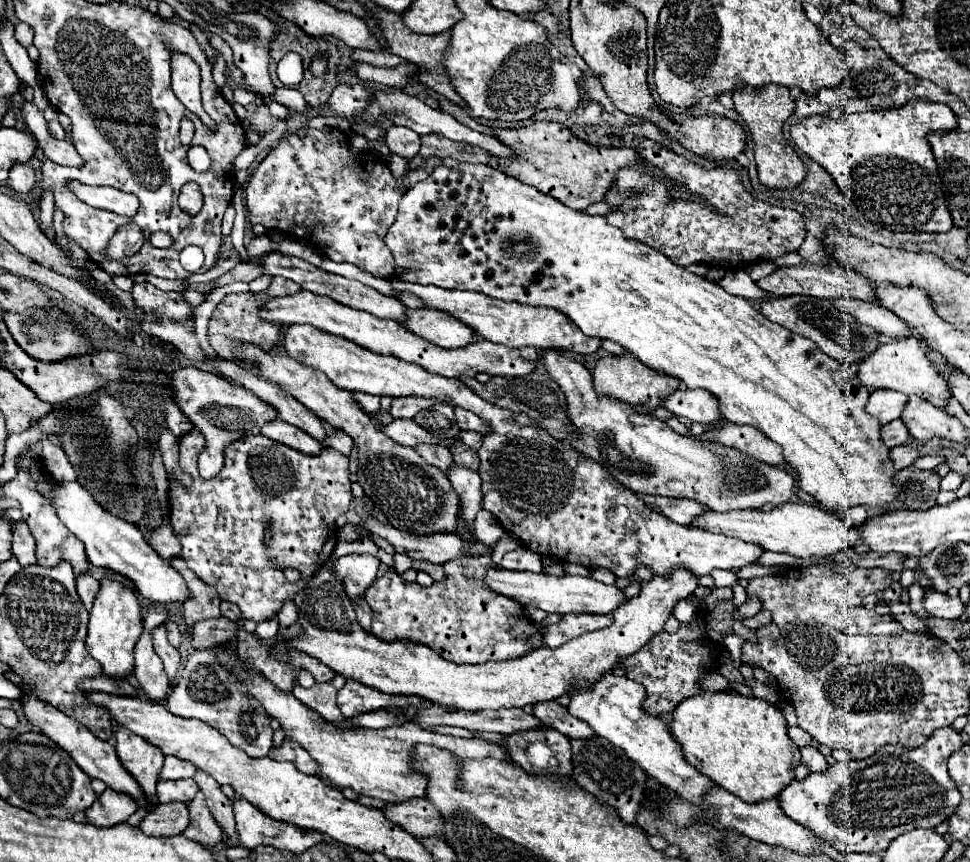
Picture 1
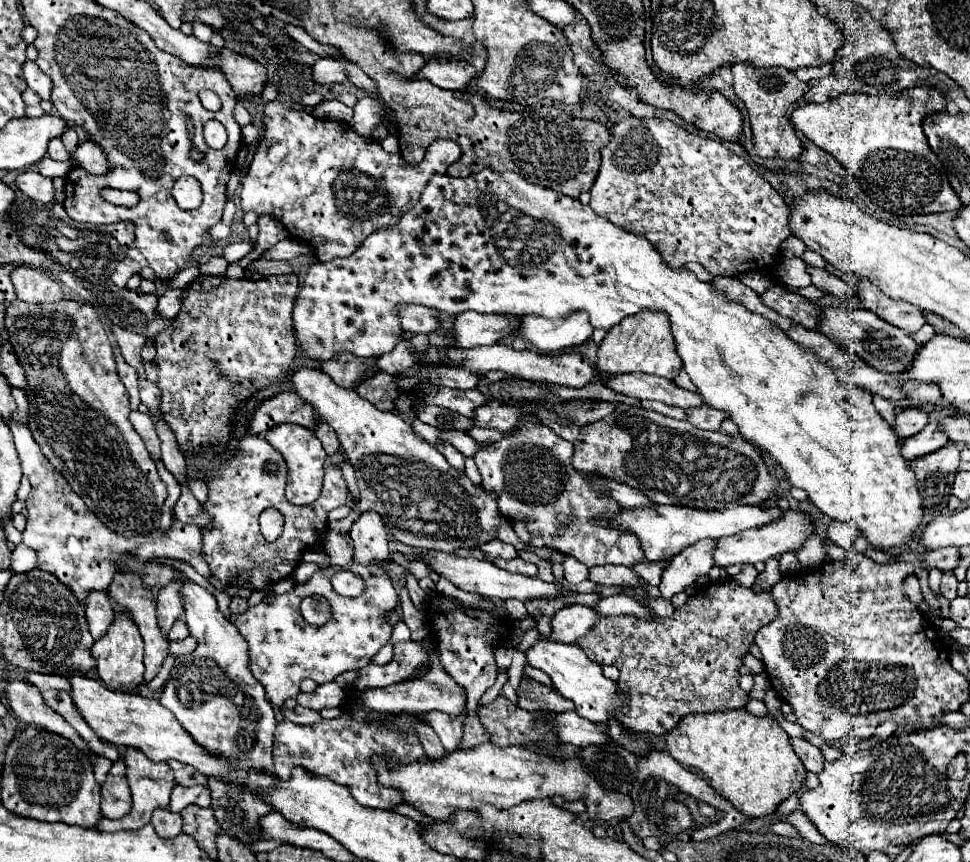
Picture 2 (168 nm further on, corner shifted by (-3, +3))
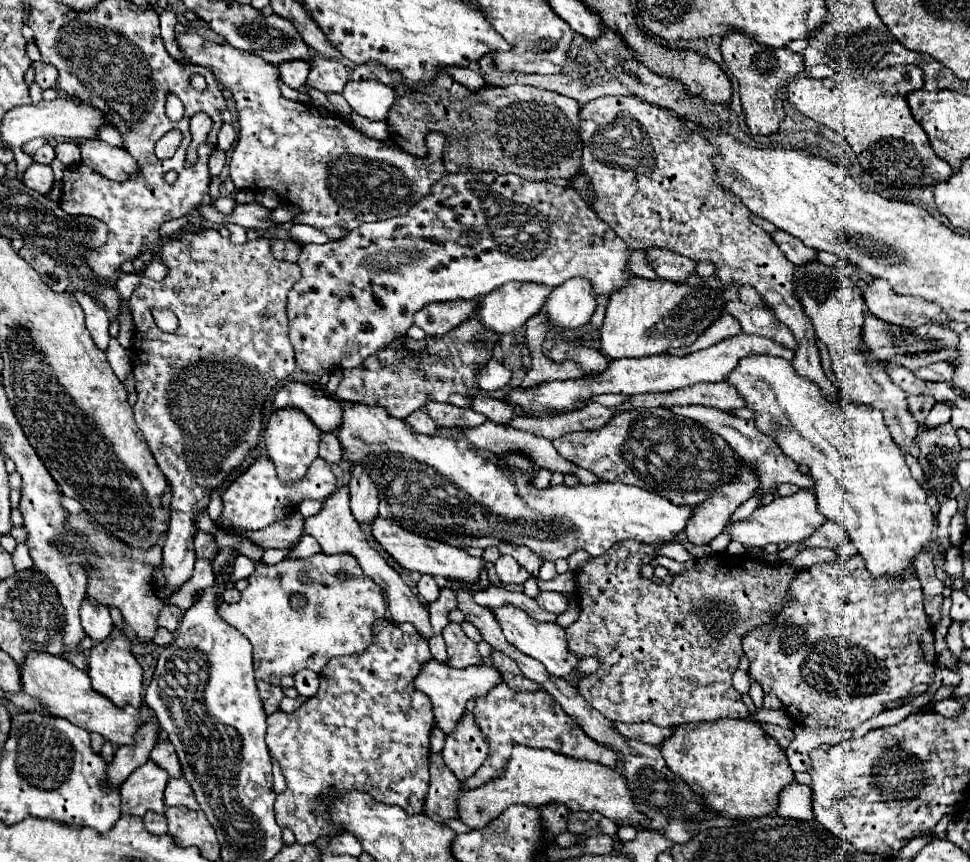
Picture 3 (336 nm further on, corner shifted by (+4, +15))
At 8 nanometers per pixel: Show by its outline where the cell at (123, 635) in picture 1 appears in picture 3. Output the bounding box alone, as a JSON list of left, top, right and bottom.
[88,628,142,706]

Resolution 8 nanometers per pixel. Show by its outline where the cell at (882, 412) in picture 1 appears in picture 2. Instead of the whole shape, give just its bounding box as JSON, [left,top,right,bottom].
[905,380,941,402]

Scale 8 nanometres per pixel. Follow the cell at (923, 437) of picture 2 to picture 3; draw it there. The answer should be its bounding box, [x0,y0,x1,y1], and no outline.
[920,404,950,428]

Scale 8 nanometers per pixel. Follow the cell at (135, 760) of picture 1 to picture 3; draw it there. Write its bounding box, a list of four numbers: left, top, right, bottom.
[120,760,168,816]

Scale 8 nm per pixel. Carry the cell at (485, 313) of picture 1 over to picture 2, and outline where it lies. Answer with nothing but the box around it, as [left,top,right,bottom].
[519,312,593,352]

